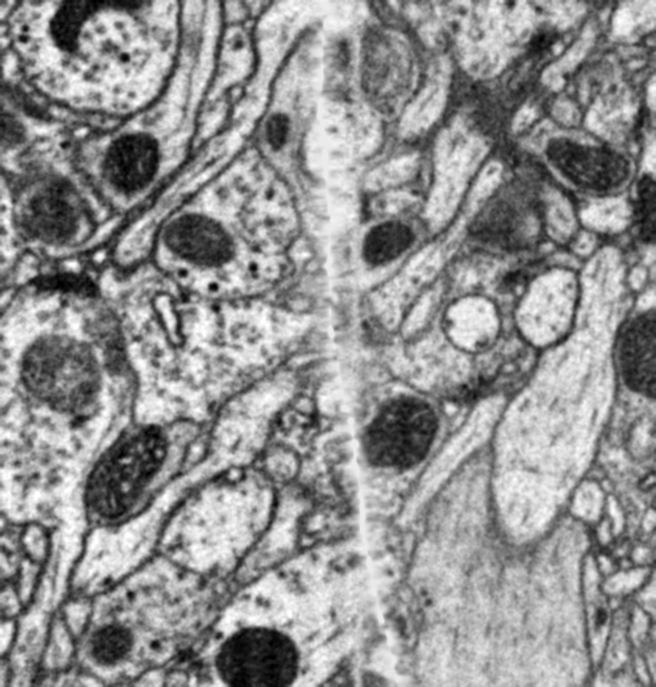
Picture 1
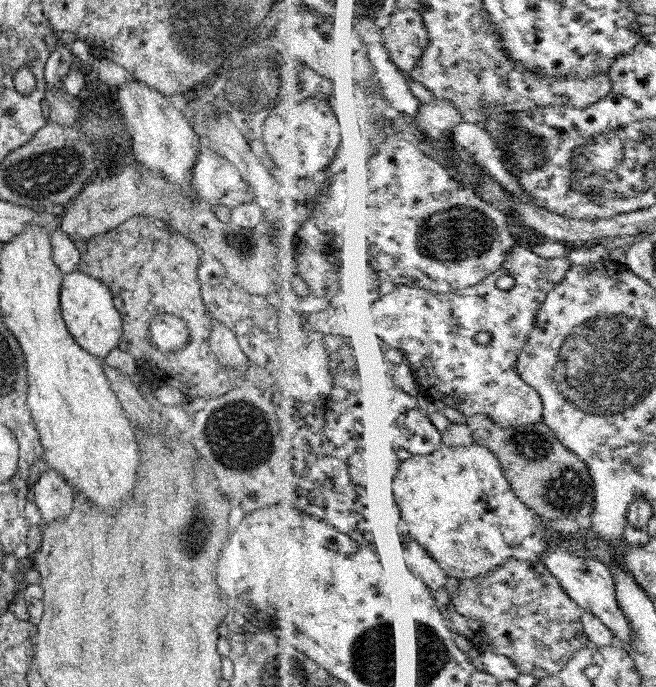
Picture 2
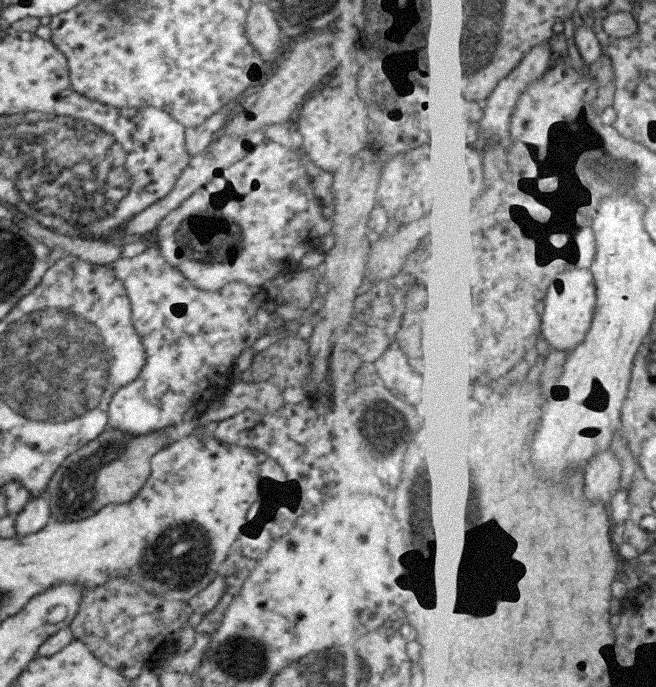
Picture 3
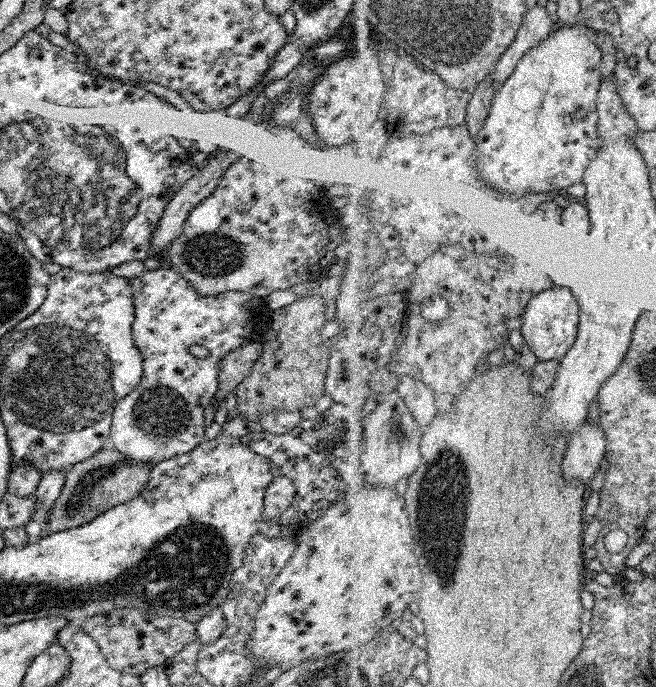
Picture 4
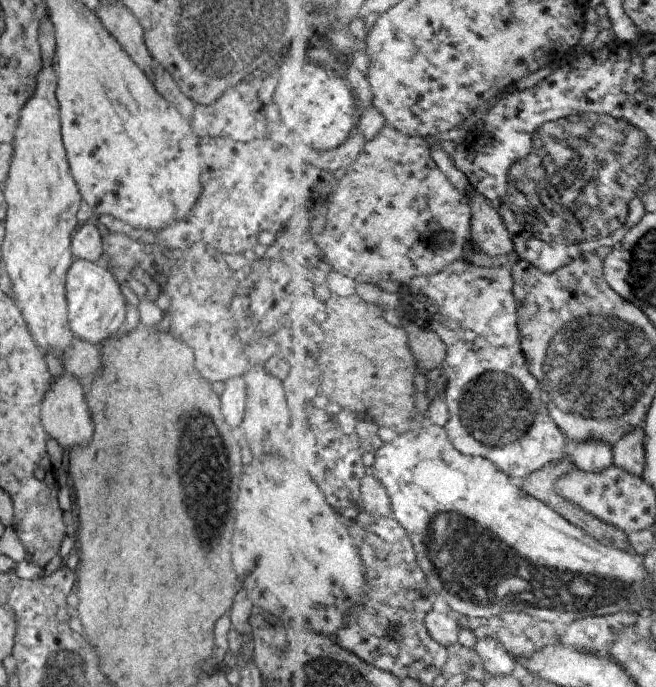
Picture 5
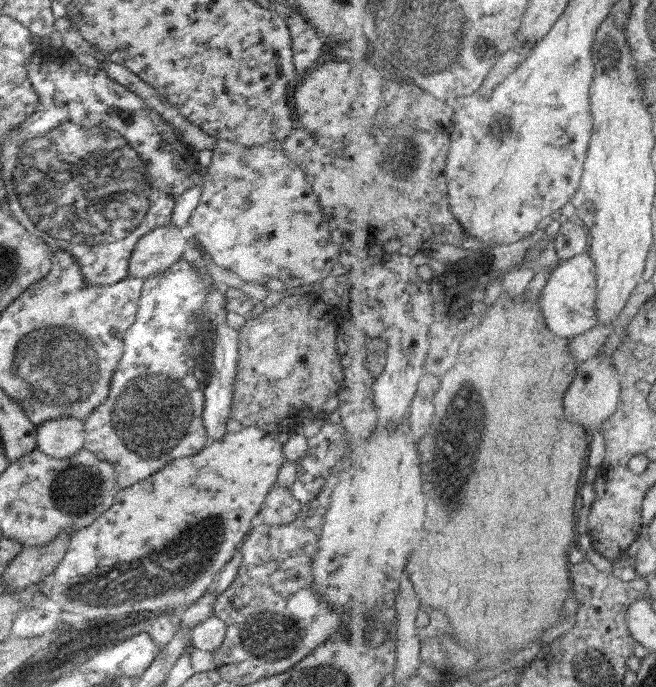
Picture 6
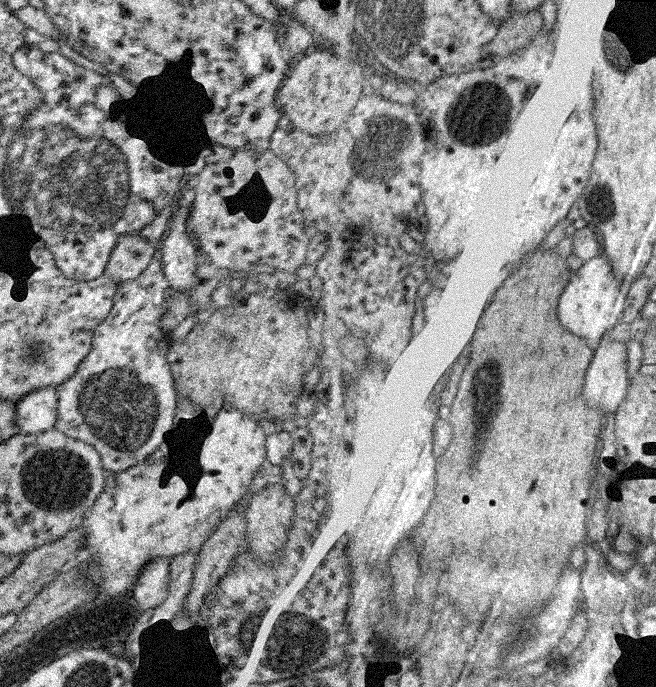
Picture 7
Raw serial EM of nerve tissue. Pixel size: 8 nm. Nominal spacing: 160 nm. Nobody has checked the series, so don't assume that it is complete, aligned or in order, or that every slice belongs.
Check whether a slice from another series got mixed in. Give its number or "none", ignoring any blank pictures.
none

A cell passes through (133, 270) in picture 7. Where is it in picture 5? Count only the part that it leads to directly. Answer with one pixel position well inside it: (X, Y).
(489, 233)

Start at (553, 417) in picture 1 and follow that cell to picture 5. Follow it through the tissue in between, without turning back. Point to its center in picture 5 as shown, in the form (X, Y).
(42, 204)

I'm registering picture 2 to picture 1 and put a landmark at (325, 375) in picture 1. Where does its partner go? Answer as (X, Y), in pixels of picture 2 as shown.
(323, 368)

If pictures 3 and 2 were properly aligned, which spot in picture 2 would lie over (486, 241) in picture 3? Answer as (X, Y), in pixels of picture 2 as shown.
(171, 242)

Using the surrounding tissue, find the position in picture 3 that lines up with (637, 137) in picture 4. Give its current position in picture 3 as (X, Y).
(643, 152)

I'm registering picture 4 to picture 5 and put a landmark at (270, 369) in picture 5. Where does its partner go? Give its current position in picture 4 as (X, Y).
(382, 379)

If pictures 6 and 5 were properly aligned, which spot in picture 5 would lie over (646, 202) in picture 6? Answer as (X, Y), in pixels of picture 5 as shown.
(9, 202)

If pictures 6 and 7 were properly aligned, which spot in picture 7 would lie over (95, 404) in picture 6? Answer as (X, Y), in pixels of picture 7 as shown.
(74, 393)

